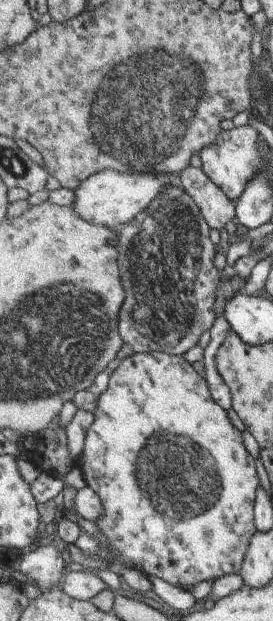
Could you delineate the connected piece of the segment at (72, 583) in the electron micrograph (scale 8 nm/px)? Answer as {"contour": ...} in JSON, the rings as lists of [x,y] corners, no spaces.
{"contour":[[[91,570],[66,573],[61,585],[62,589],[71,595],[71,598],[83,601],[91,601],[97,594],[101,594],[103,590],[109,588]]]}

